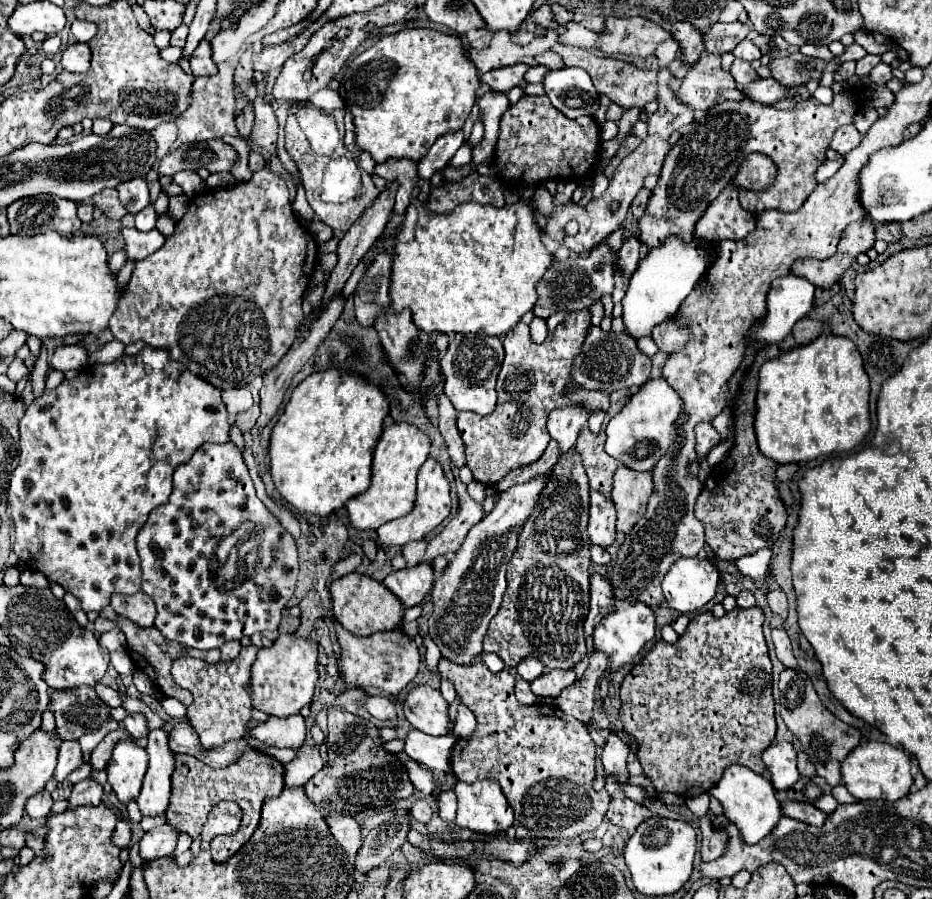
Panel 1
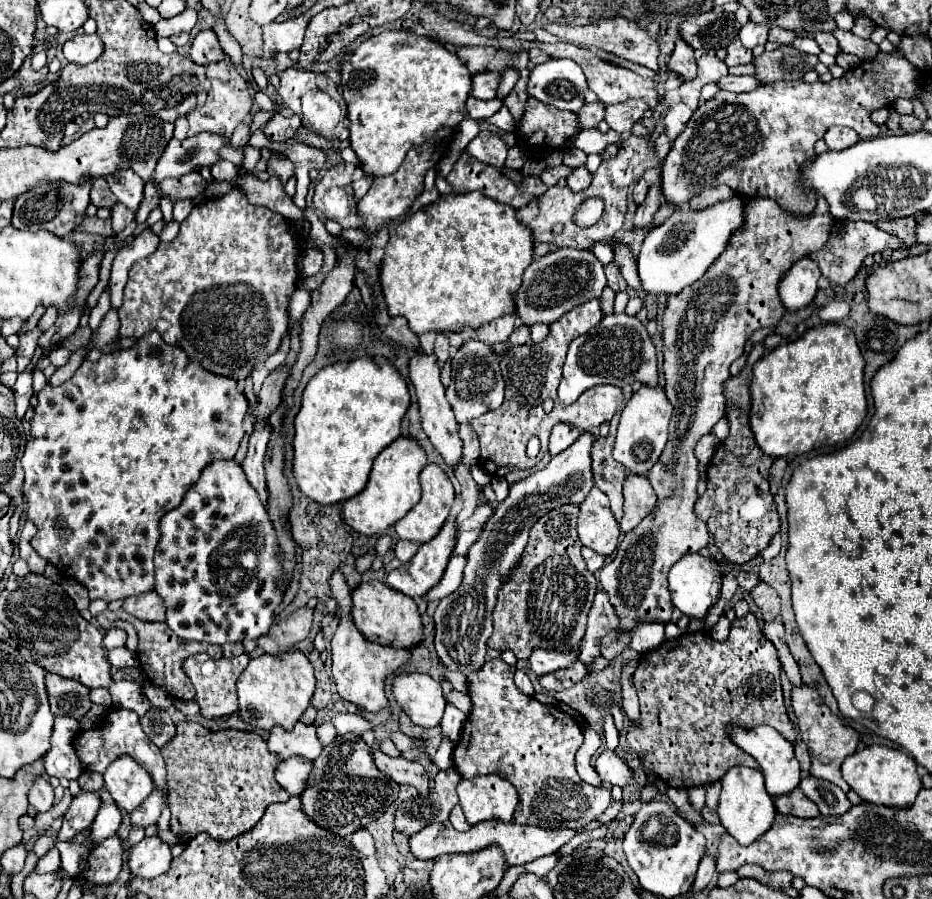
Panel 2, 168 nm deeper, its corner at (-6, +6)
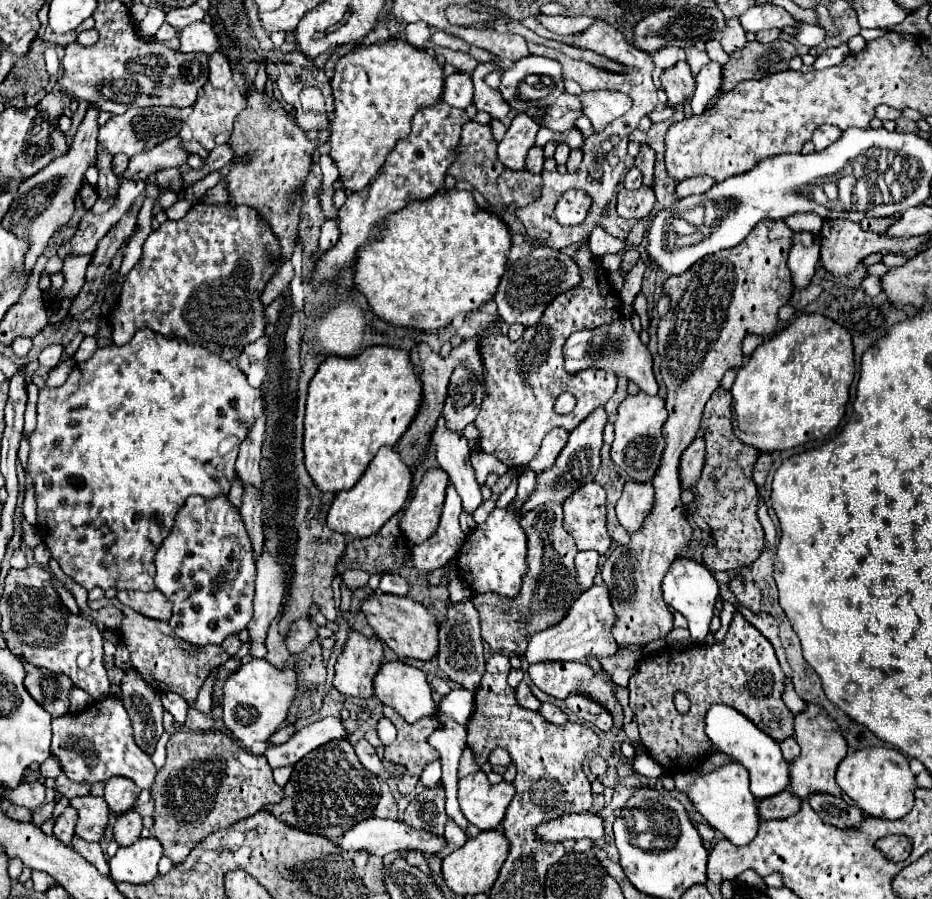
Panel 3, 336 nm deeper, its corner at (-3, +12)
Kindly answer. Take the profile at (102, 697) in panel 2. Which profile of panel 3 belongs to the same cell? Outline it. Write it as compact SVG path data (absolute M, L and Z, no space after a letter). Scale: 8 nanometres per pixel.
M73 688L69 700L71 700L71 710L69 710L71 714L83 712L85 708L89 708L93 704L93 698L85 690L81 690L81 688Z

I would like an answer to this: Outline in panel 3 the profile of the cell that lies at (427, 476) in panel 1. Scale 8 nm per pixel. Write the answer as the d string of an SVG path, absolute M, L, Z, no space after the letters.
M429 468L423 474L399 524L401 532L413 544L425 542L437 530L447 486L449 478L441 468Z

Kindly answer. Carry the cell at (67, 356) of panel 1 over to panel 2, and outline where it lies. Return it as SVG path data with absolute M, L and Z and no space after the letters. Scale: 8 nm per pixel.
M56 348L56 350L52 350L50 354L48 354L48 360L50 360L50 364L54 364L56 368L60 368L60 366L64 366L66 362L68 362L68 358L70 358L70 350L66 350L66 348Z

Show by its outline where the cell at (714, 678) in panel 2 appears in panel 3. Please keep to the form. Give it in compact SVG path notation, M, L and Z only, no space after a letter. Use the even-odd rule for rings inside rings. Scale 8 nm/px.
M739 612L733 614L727 636L719 644L695 644L681 650L665 646L657 654L643 656L637 672L629 680L629 692L629 706L637 716L647 754L669 776L693 770L693 766L709 754L705 714L713 704L727 704L743 712L777 742L795 734L793 714L781 700L783 672L773 646ZM675 692L683 692L691 700L687 714L675 708Z

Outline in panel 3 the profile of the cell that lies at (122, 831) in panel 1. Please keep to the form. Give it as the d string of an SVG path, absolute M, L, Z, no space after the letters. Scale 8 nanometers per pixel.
M77 838L71 842L73 848L87 860L91 862L103 876L109 876L109 864L107 864L107 858L105 858L105 852L103 848L99 846L99 842L87 842L83 838Z

